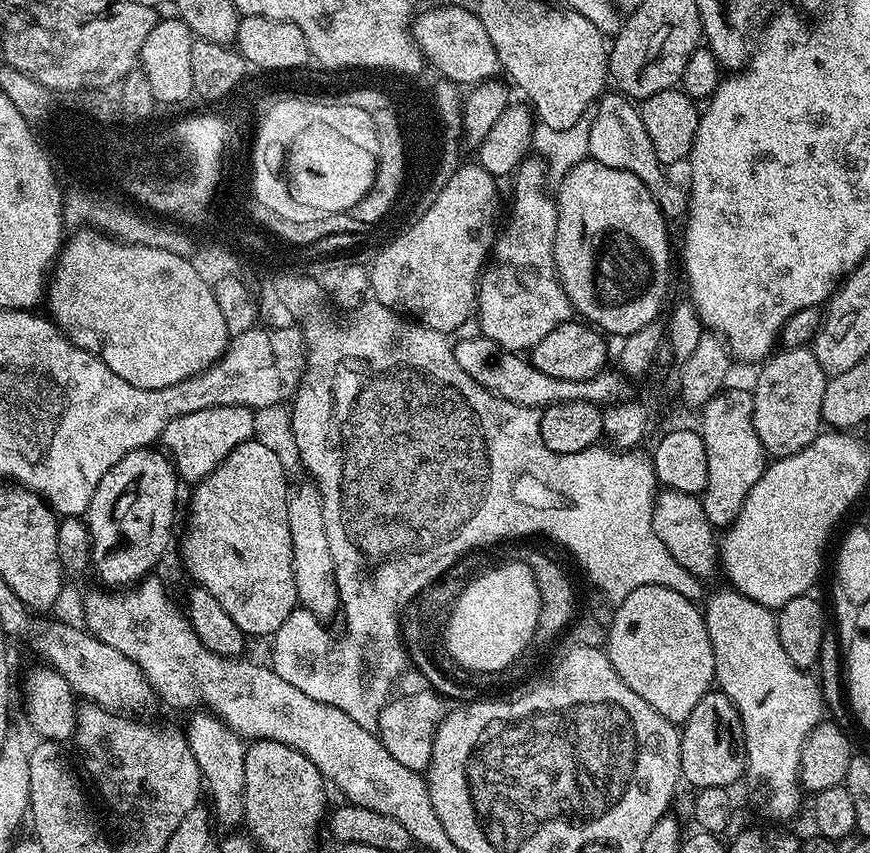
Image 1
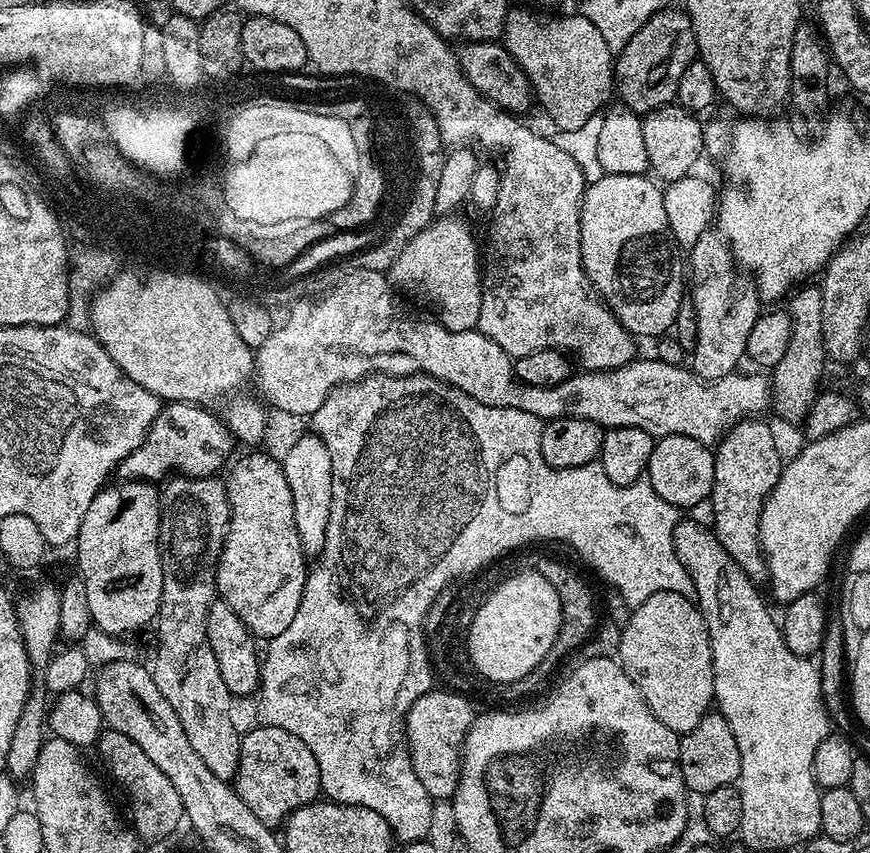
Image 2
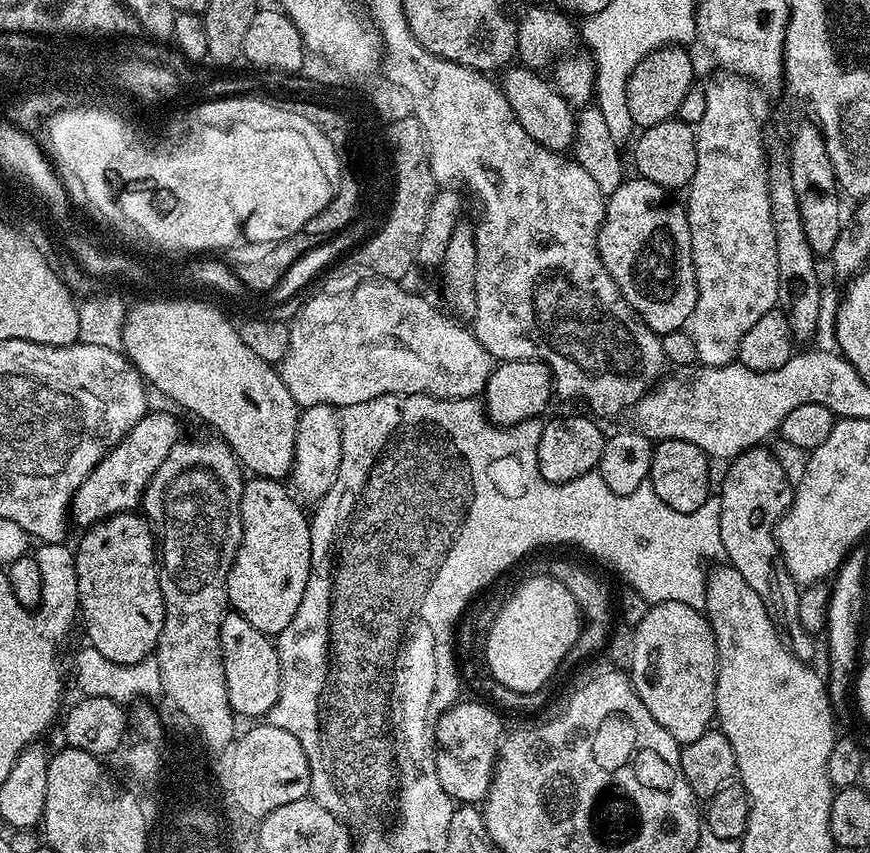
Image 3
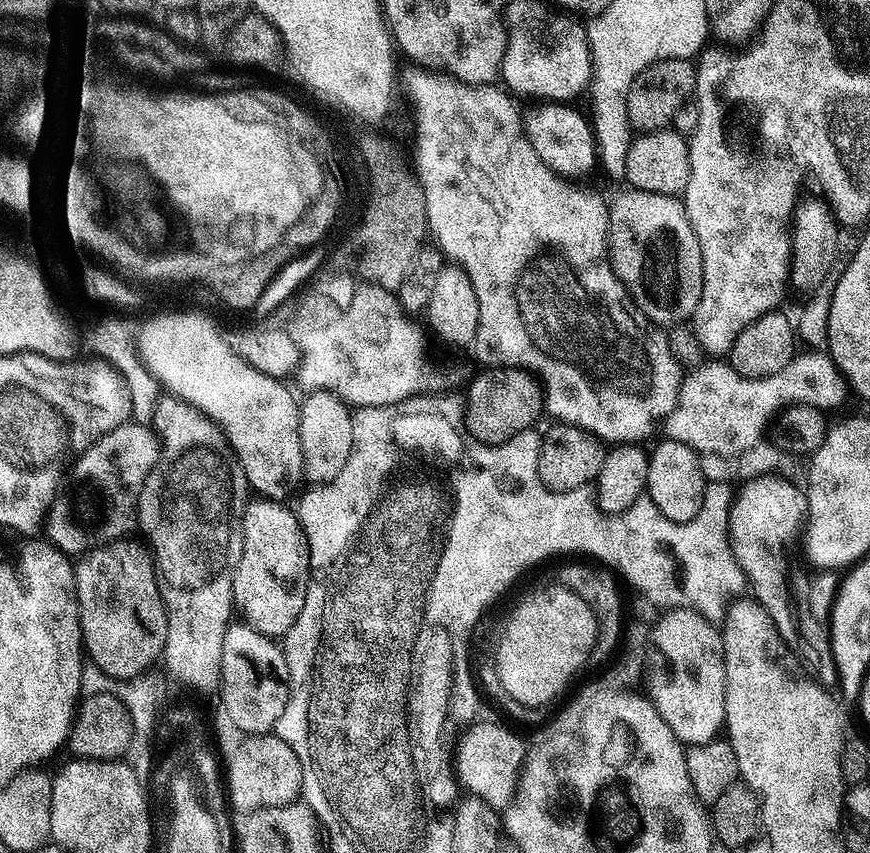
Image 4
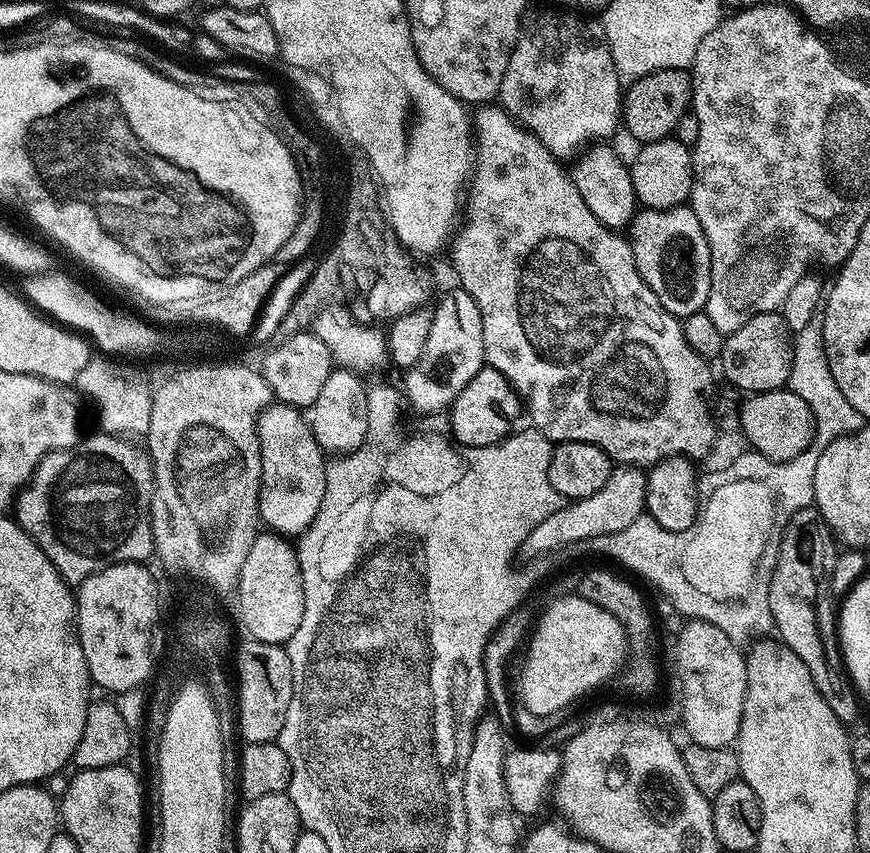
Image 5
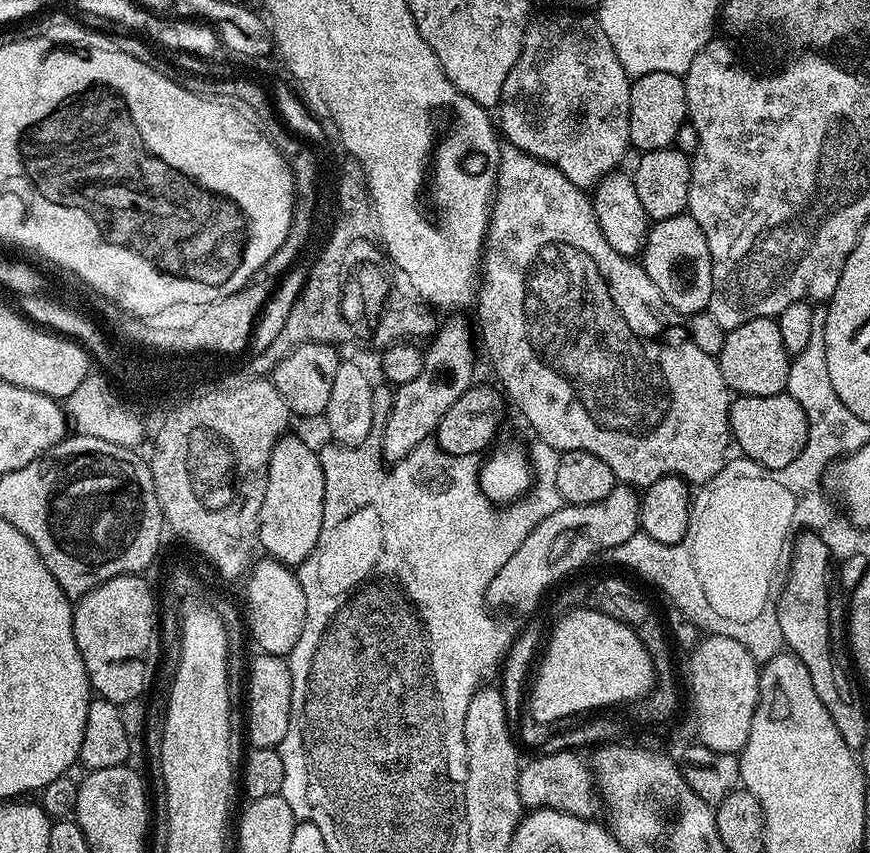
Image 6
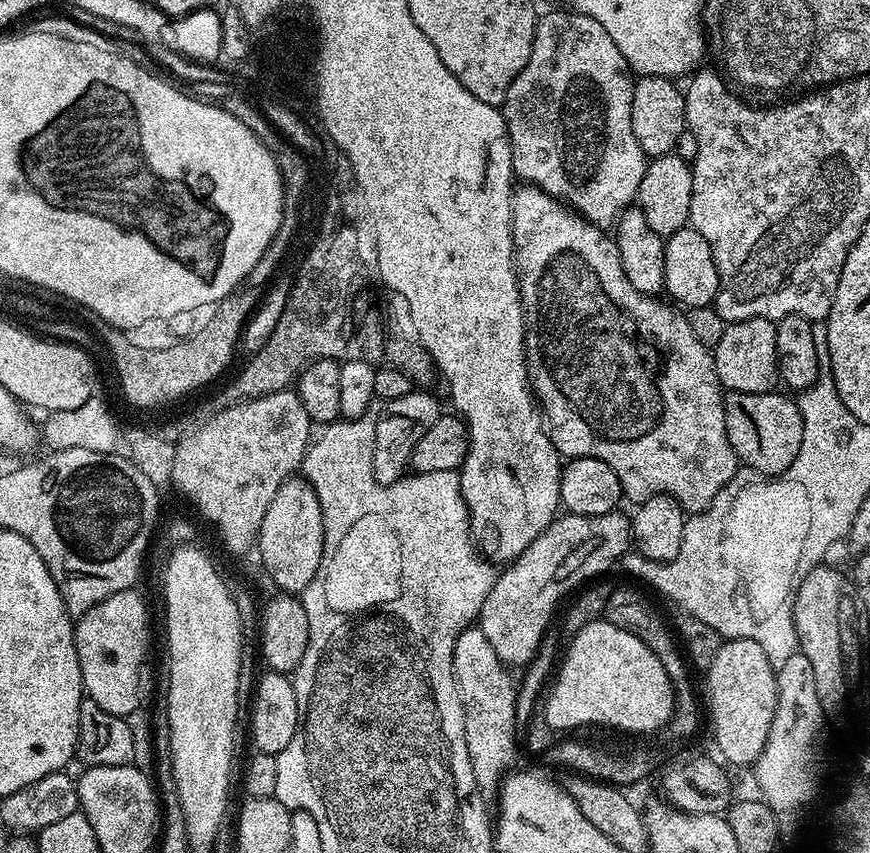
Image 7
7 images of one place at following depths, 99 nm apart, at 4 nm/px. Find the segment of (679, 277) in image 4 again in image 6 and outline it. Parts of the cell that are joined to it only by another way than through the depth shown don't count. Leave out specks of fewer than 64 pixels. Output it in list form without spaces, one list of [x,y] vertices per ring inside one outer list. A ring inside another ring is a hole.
[[[685,214],[655,221],[644,240],[642,266],[650,282],[658,286],[662,298],[681,316],[687,318],[693,312],[707,309],[712,293],[710,246],[706,234],[702,234],[702,226],[698,226],[692,216]]]

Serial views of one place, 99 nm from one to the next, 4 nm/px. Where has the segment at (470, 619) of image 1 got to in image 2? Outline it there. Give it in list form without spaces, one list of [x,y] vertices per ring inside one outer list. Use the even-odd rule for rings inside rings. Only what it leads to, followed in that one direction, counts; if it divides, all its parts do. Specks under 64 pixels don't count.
[[[535,570],[524,572],[521,576],[508,576],[488,597],[479,601],[472,625],[466,630],[468,654],[485,681],[492,684],[512,684],[515,680],[524,680],[537,667],[543,665],[554,638],[562,635],[562,606],[558,602],[558,590],[542,578]]]

